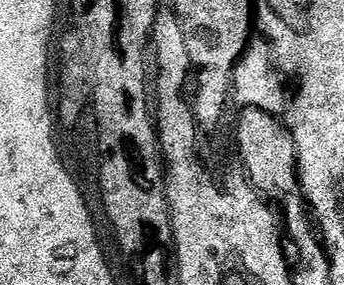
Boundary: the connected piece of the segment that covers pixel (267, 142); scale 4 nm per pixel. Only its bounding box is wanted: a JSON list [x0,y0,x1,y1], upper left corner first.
[234,107,308,224]

